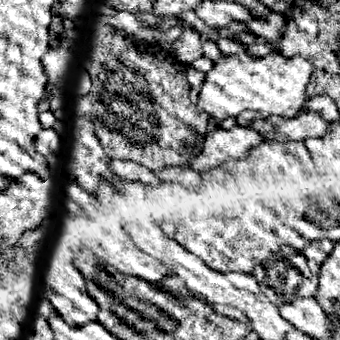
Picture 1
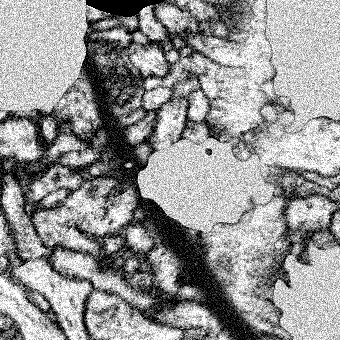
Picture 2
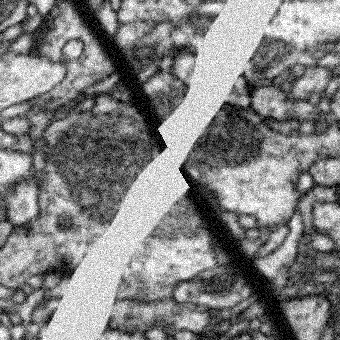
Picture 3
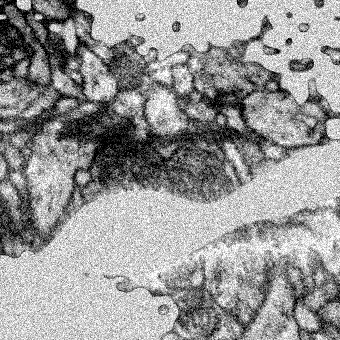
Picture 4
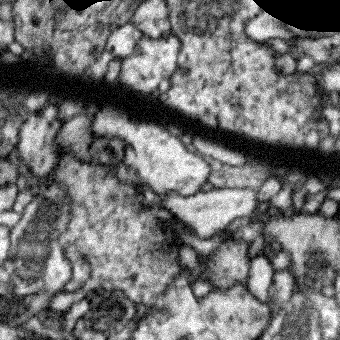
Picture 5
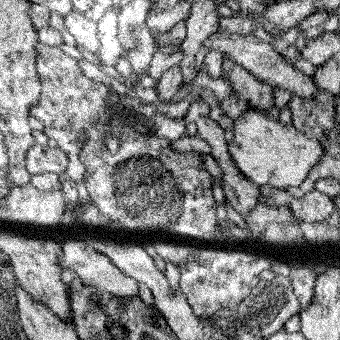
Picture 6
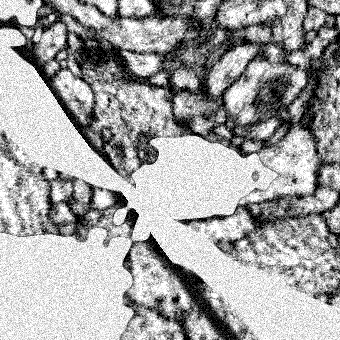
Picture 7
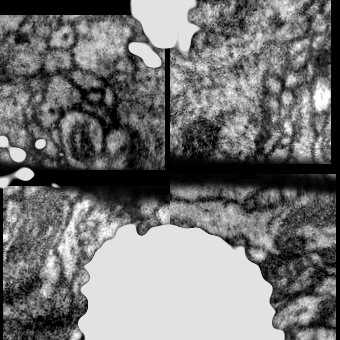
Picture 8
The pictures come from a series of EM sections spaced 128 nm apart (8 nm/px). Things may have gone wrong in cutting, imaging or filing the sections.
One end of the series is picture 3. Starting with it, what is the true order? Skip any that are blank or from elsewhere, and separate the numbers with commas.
3, 4, 2, 6, 1, 7, 5, 8

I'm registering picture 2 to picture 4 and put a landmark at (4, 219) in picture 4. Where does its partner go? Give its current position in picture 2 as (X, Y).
(31, 239)

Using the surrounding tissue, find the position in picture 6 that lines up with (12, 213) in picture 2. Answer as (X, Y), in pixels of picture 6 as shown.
(0, 188)

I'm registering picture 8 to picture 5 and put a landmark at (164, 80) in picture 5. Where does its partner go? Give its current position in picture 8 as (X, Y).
(109, 65)

